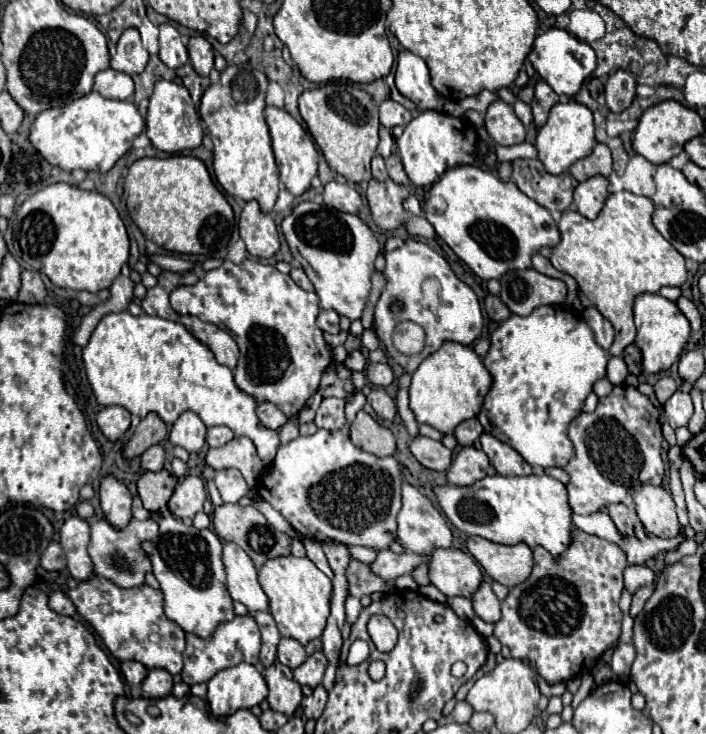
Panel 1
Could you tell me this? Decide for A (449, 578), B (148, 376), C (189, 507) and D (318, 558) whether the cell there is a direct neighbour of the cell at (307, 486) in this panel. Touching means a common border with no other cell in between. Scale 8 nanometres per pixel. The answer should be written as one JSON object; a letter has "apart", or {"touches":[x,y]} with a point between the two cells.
{"A":"apart","B":{"touches":[274,457]},"C":"apart","D":{"touches":[311,539]}}

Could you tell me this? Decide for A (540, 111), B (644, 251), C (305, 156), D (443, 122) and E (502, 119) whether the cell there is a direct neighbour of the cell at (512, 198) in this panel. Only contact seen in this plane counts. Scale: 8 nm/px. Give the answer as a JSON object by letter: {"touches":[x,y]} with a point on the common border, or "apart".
{"A":"apart","B":{"touches":[559,233]},"C":"apart","D":{"touches":[449,168]},"E":"apart"}

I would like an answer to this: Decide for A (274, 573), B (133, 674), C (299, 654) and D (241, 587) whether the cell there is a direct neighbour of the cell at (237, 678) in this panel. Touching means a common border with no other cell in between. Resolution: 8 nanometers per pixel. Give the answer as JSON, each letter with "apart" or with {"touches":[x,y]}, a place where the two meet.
{"A":"apart","B":"apart","C":"apart","D":"apart"}

